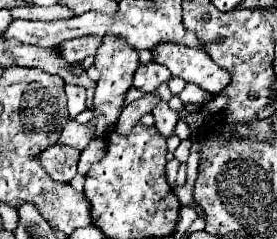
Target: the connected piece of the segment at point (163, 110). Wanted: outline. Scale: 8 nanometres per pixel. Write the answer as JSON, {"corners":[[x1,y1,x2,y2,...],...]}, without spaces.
{"corners":[[159,102,159,106,155,106,155,110,151,112,155,116,155,128,159,130,159,134,163,138,169,138,175,134,175,126,179,122,179,112,171,110,167,102]]}

